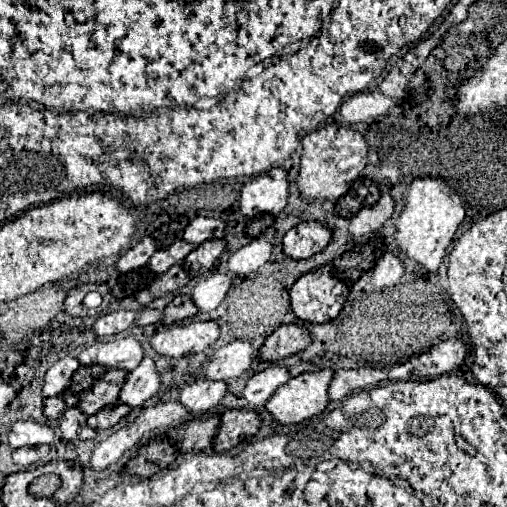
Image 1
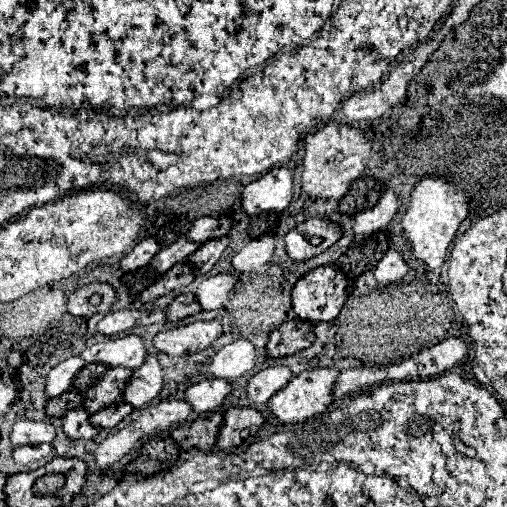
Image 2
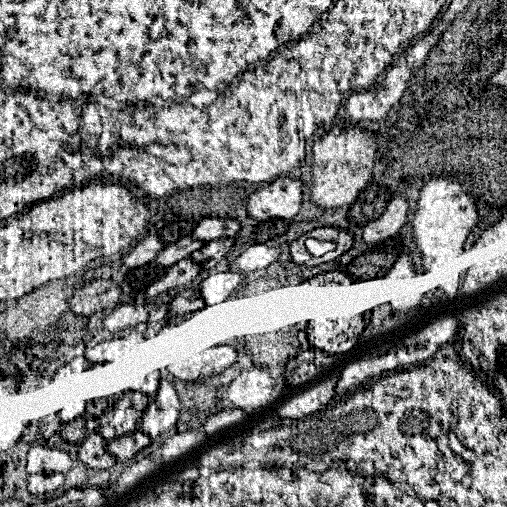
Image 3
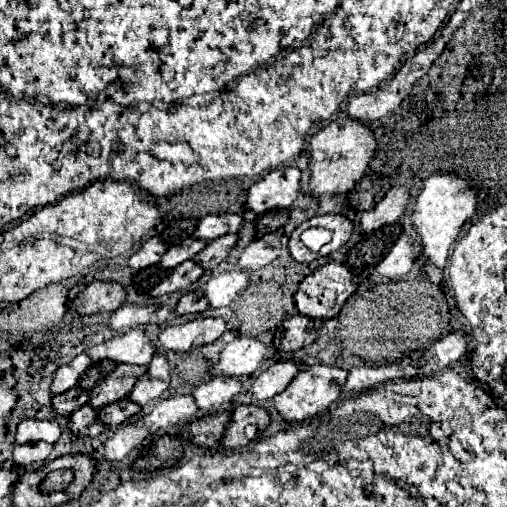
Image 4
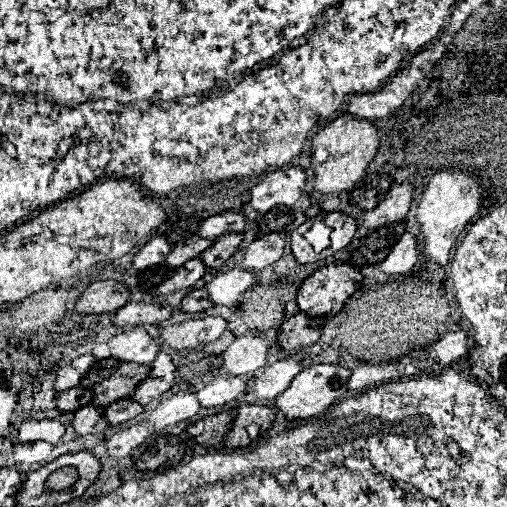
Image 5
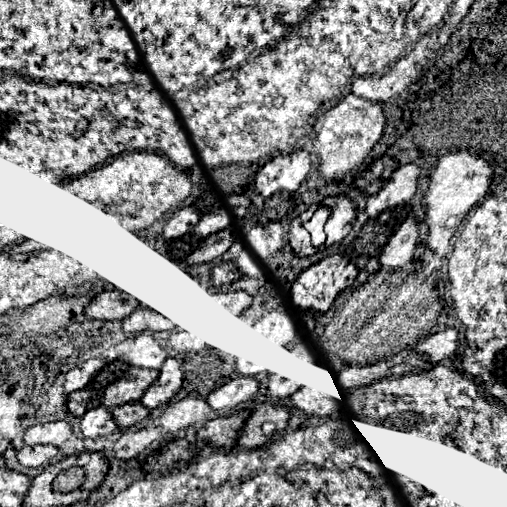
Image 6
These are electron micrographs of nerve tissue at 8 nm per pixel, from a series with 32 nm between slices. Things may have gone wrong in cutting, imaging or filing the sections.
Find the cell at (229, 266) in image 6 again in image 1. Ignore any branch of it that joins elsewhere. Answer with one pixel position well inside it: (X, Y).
(180, 309)

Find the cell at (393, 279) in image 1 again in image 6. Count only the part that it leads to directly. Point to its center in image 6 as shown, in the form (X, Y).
(399, 251)

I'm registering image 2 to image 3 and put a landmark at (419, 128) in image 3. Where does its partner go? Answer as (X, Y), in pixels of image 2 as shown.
(419, 129)

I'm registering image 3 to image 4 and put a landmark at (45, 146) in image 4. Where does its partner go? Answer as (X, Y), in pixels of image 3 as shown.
(43, 139)

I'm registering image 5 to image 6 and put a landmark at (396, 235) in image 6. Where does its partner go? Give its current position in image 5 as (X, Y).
(399, 244)

